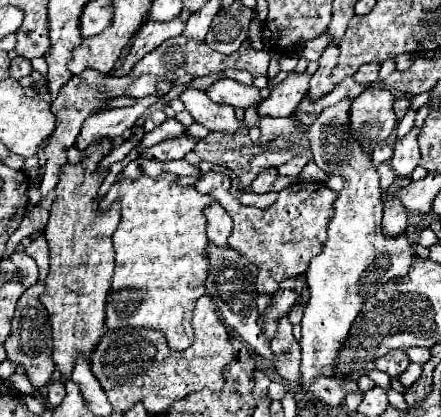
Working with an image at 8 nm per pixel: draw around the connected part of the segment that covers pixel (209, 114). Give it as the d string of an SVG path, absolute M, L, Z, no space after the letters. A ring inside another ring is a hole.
M187 87L179 99L185 105L185 111L191 113L191 117L205 125L209 131L223 131L223 133L231 133L239 127L237 117L233 115L233 107L227 105L219 105L215 101L211 101L211 97L205 91Z

